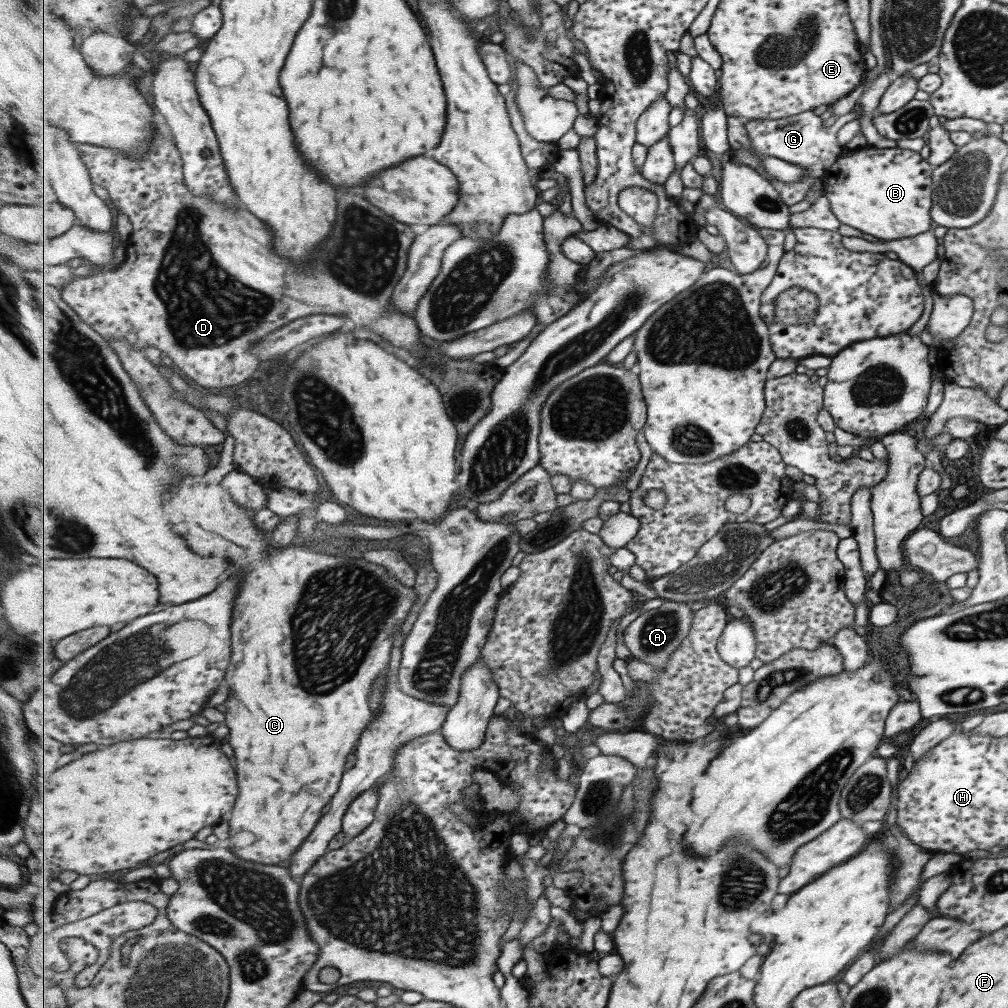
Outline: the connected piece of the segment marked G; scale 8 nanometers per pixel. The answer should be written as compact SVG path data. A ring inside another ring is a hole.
M857 108L851 109L848 113L838 117L835 123L827 128L827 130L821 130L819 126L819 118L813 116L812 111L805 111L801 114L797 114L793 117L778 120L762 120L757 119L749 121L746 124L750 139L752 140L752 148L750 150L743 150L742 148L731 148L732 153L736 156L736 159L741 164L751 165L754 169L757 169L763 176L767 177L781 193L785 204L793 206L797 202L801 202L804 199L805 192L813 184L813 180L817 177L821 177L824 171L833 164L837 154L839 154L839 146L837 146L837 138L835 138L835 132L839 130L847 122L851 122L854 119L858 119L860 112ZM763 155L774 156L781 160L789 161L793 164L801 165L804 168L804 176L802 176L802 182L781 182L778 178L773 178L762 165L761 157Z

